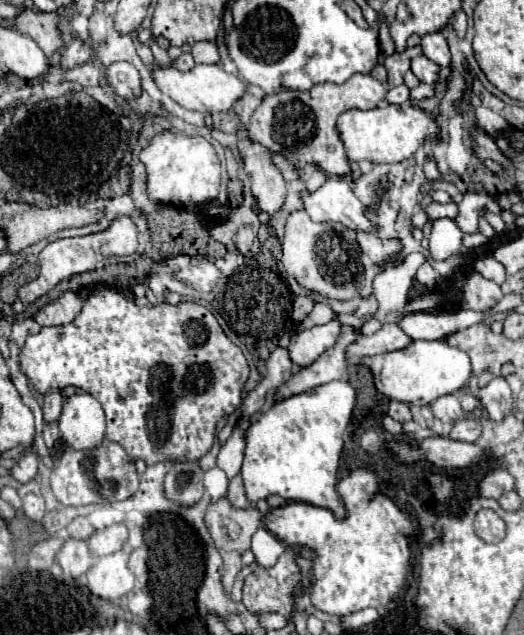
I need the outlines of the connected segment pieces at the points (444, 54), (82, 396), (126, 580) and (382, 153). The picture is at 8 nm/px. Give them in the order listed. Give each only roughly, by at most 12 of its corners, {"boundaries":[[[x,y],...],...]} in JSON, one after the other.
{"boundaries":[[[442,33],[422,37],[422,51],[440,67],[450,65],[450,49]],[[86,393],[66,399],[60,433],[72,449],[104,439],[102,405]],[[128,551],[86,573],[92,595],[112,601],[132,591]],[[410,103],[346,111],[338,129],[350,161],[400,163],[434,117]]]}

